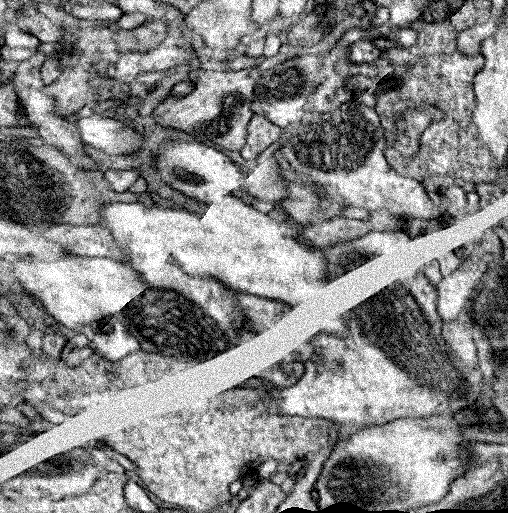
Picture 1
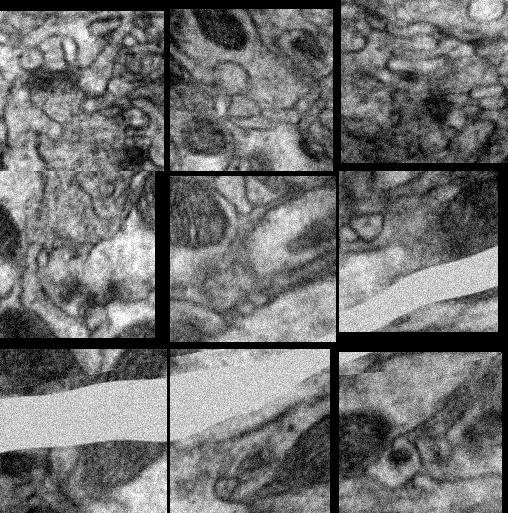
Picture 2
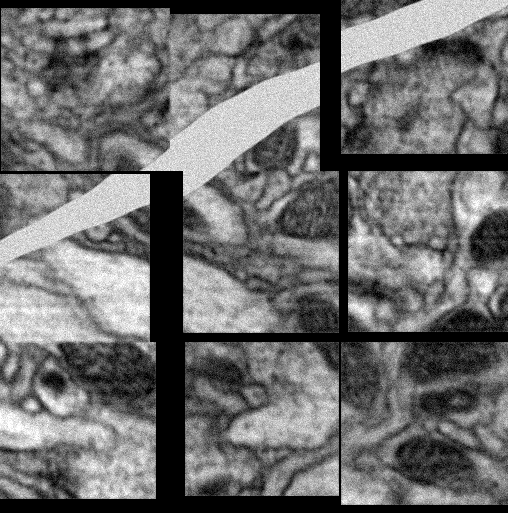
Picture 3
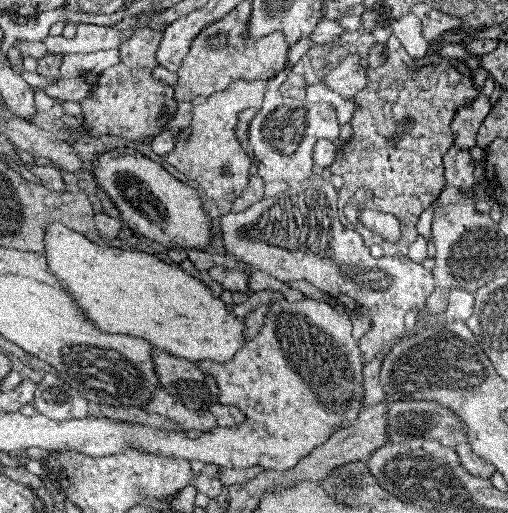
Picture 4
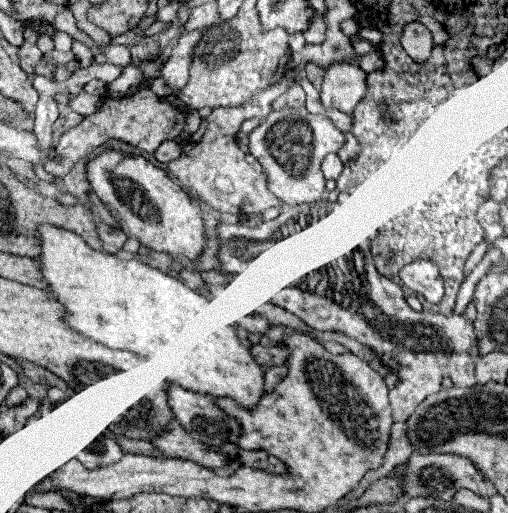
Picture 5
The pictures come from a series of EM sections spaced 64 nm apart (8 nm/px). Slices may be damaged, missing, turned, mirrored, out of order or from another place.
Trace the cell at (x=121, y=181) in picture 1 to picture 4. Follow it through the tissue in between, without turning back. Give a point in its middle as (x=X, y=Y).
(x=109, y=228)

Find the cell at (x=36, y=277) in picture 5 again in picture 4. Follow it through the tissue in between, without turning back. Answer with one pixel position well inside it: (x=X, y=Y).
(x=4, y=261)

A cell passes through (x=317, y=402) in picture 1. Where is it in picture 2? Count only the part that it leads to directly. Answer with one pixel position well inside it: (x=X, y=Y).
(x=135, y=471)

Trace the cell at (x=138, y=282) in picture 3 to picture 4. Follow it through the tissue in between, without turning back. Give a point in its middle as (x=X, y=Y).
(x=127, y=292)

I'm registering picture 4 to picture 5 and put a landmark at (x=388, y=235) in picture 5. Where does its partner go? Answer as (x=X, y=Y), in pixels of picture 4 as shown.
(x=353, y=185)

